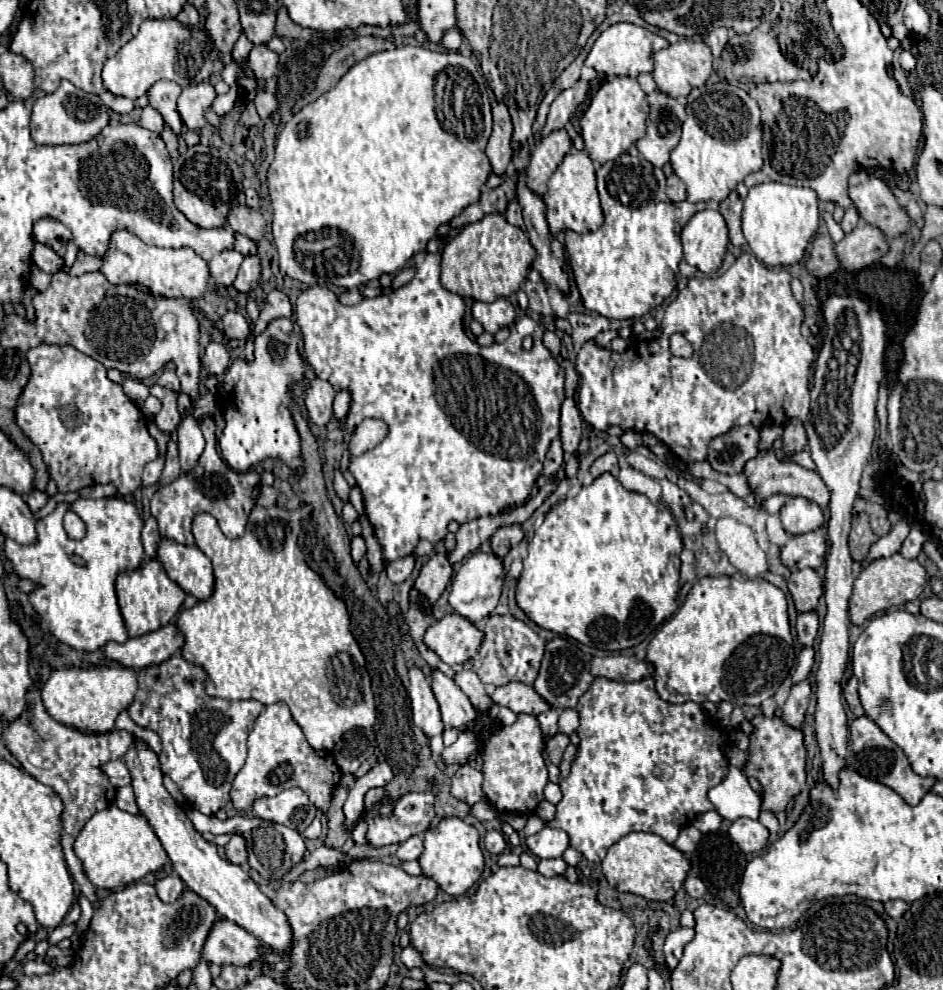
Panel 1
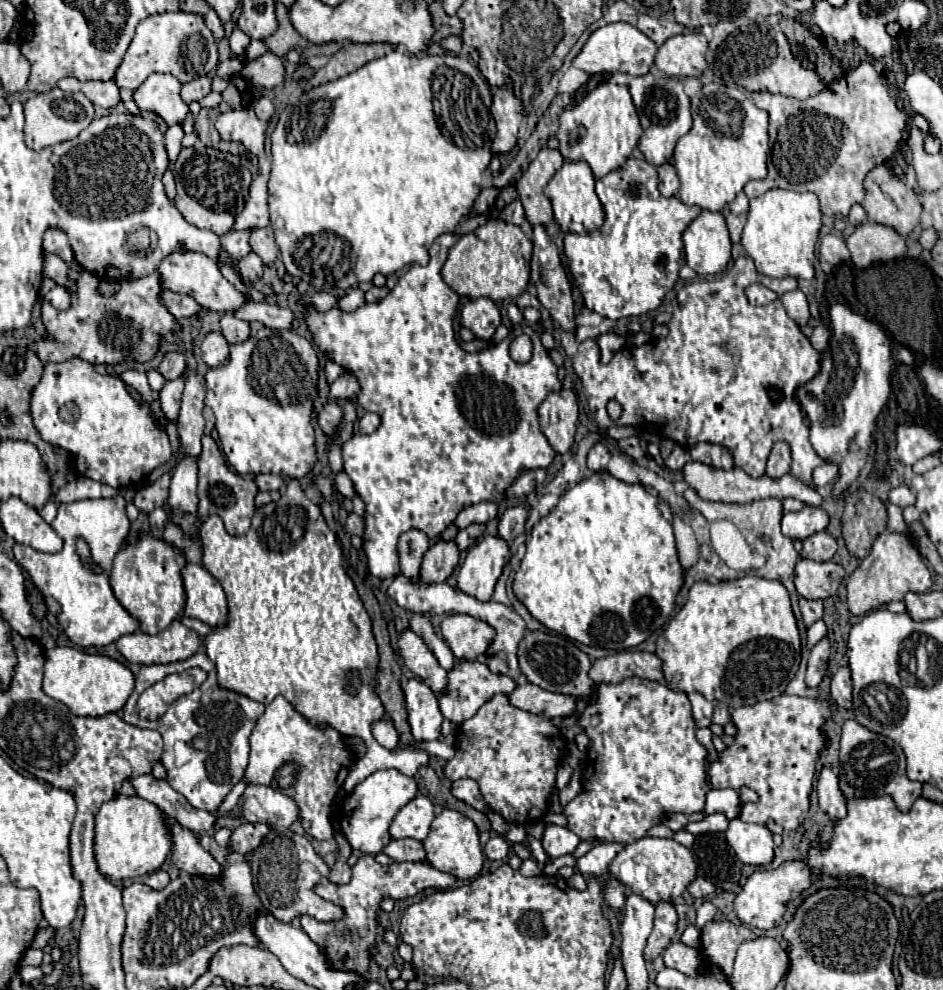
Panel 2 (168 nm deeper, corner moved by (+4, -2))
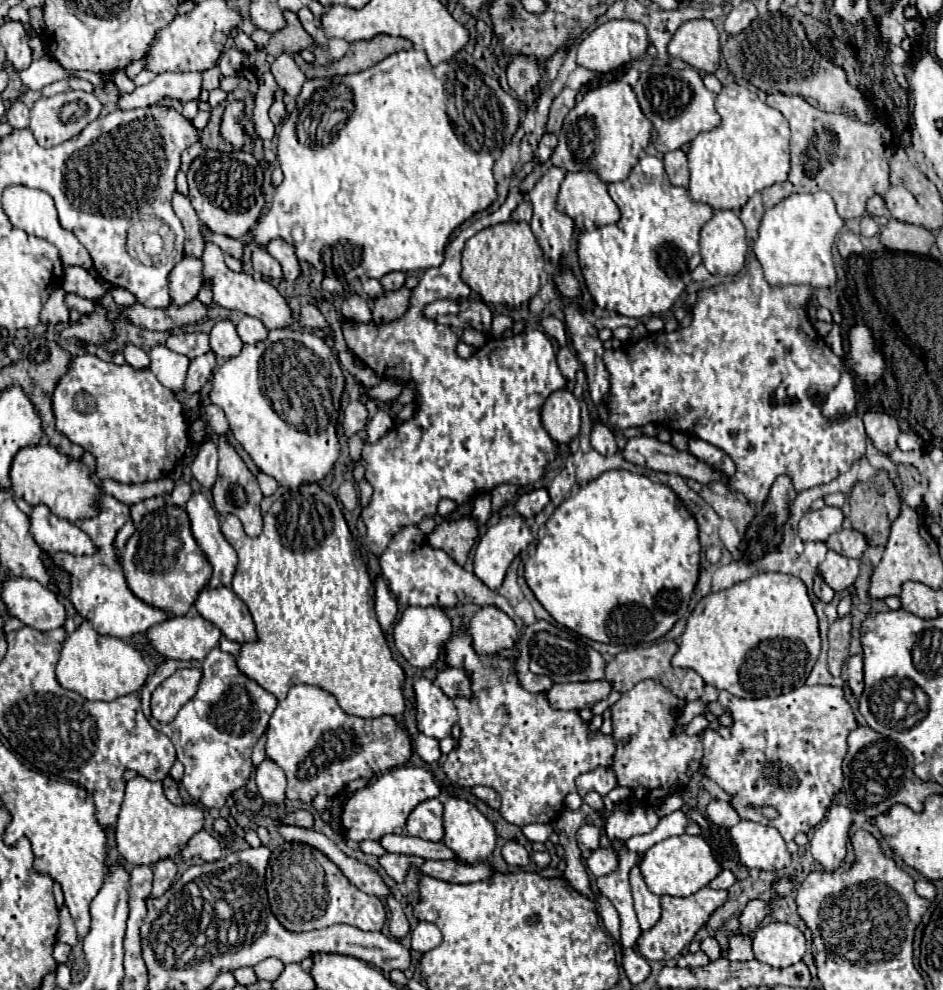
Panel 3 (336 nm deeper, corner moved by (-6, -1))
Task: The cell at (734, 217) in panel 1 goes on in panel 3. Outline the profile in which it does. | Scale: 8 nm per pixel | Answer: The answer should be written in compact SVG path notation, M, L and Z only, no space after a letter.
M755 193L755 195L747 201L747 205L741 209L739 219L743 221L749 239L755 239L755 237L757 237L757 227L759 227L759 221L761 221L761 217L763 217L763 211L765 211L765 209L763 209L761 195L759 195L759 193Z

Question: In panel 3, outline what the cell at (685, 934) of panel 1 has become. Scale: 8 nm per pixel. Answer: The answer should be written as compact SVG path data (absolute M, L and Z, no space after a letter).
M697 951L697 953L687 953L683 955L681 959L677 961L679 967L703 967L709 963L709 957L703 953L703 951Z

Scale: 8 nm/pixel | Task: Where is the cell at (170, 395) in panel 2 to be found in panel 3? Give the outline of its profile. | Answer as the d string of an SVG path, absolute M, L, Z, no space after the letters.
M213 351L205 353L203 357L197 357L189 363L187 379L185 379L185 391L187 393L199 393L201 387L209 381L211 371L216 367L216 356Z

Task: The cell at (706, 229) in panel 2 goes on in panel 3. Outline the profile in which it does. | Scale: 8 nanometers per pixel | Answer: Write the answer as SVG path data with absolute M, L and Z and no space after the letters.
M715 211L701 229L701 257L711 275L737 275L745 265L745 227L733 211Z

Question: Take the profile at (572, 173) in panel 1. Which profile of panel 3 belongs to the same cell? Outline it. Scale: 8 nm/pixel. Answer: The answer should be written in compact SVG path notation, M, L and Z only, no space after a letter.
M595 171L567 173L561 183L561 189L559 189L557 209L567 213L575 221L575 227L581 231L587 231L591 227L603 227L603 225L617 223L621 217L619 207L613 203L613 199L607 193L607 185L599 179L599 175Z

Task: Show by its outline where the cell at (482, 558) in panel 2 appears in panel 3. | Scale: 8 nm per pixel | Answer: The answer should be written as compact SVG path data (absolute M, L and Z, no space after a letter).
M503 517L487 529L475 551L475 577L489 589L499 589L507 567L533 541L523 517Z

